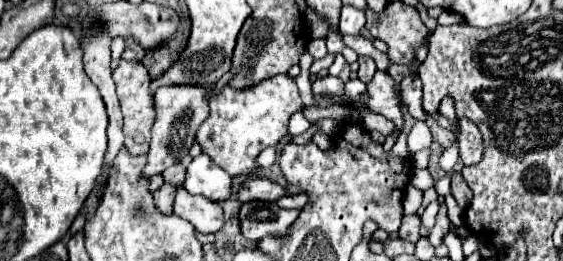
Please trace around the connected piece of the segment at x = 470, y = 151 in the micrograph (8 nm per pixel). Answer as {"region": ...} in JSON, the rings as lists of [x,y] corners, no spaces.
{"region":[[[467,117],[459,119],[461,125],[461,137],[459,137],[459,155],[465,165],[475,165],[481,161],[483,153],[483,143],[481,143],[481,133],[473,121]]]}

